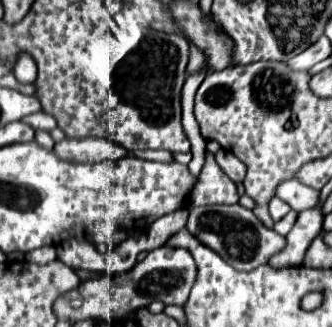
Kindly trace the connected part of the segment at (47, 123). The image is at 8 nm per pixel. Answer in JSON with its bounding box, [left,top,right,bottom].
[23,111,57,131]

